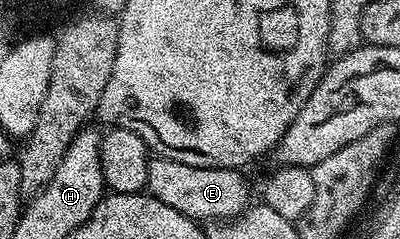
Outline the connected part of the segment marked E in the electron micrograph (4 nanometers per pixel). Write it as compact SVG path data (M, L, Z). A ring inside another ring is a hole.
M154 155L150 159L147 166L147 192L148 195L154 196L159 202L163 202L163 206L169 206L171 210L179 210L179 214L188 216L189 219L198 222L216 222L218 220L232 220L241 215L246 208L250 207L251 199L249 200L249 184L241 177L242 173L236 168L200 168L199 166L187 166L187 162L175 162L166 156Z

